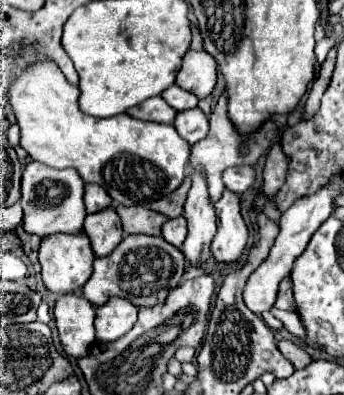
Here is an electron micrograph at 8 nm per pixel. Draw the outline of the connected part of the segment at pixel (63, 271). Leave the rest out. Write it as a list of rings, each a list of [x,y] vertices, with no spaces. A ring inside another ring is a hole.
[[[79,231],[79,233],[55,233],[55,235],[47,235],[41,239],[41,247],[39,247],[41,277],[43,277],[45,287],[57,295],[79,291],[87,283],[87,279],[91,277],[93,259],[95,259],[95,255],[93,255],[89,237],[83,231]]]

